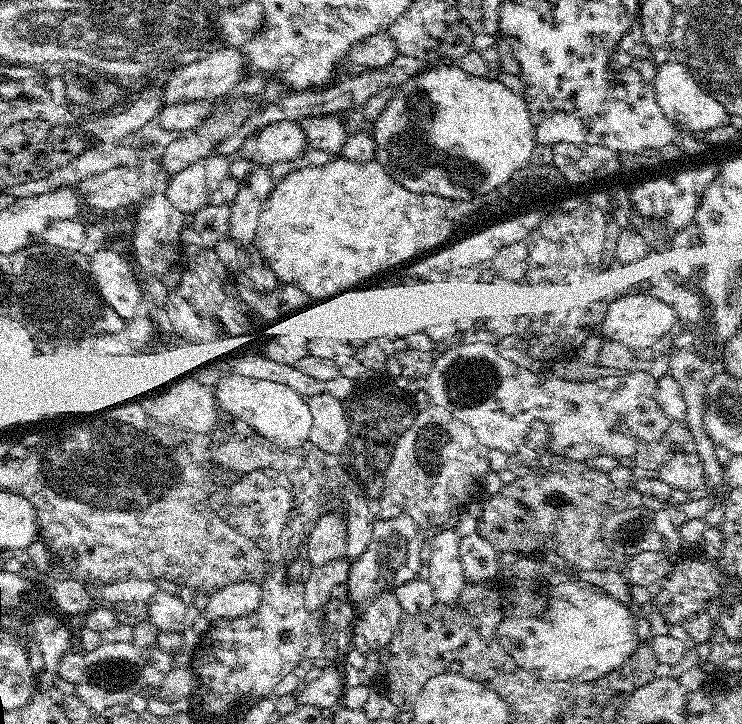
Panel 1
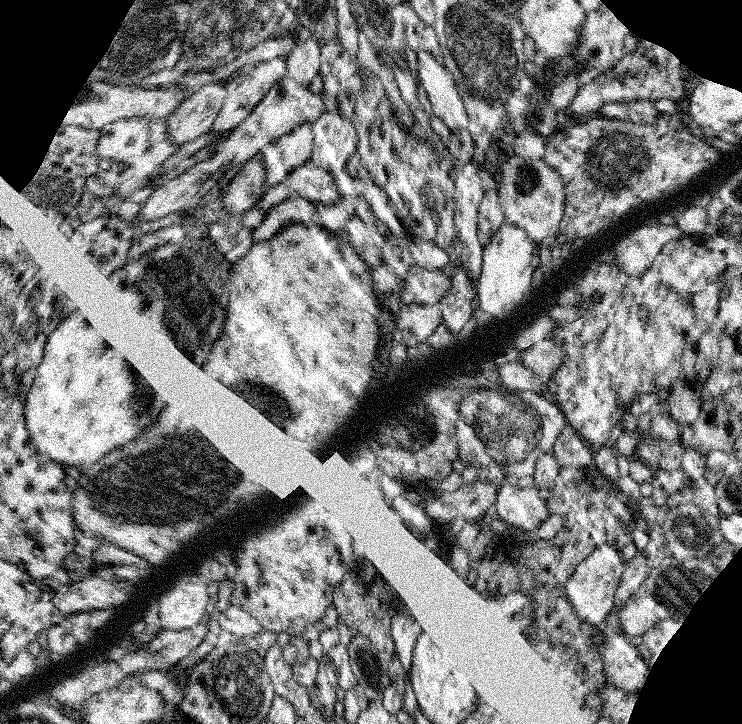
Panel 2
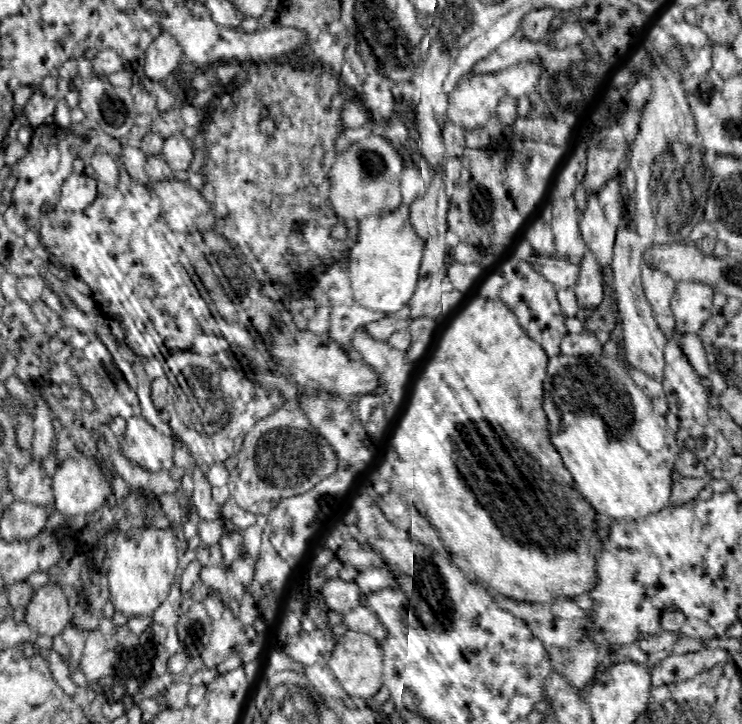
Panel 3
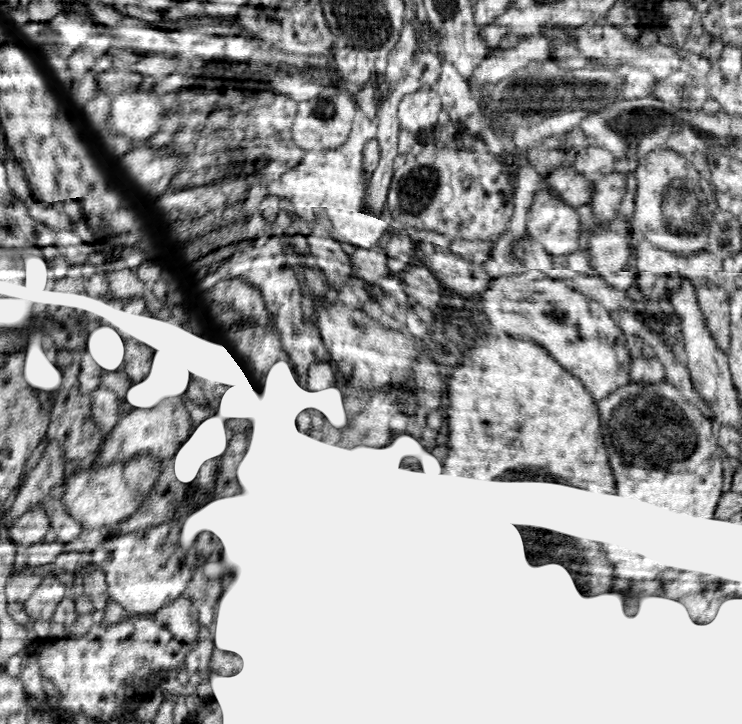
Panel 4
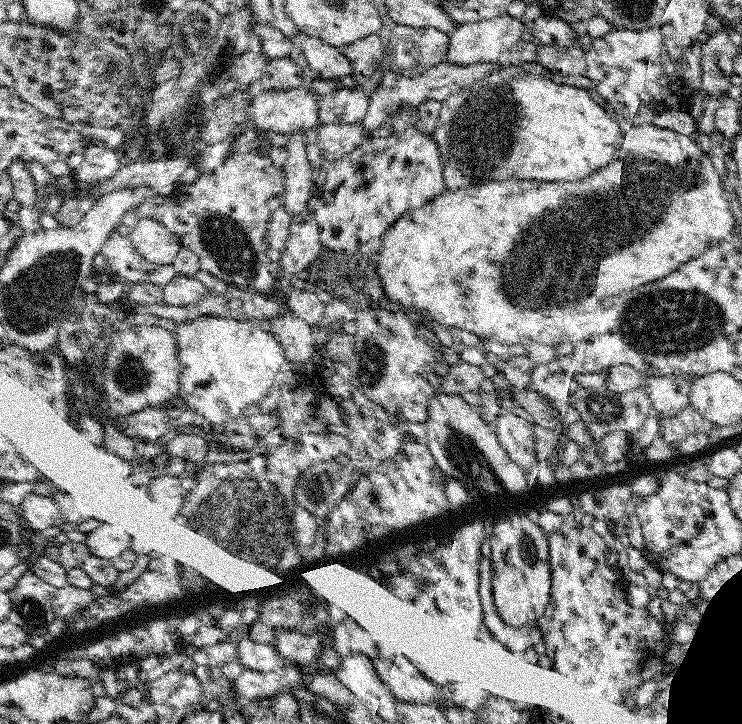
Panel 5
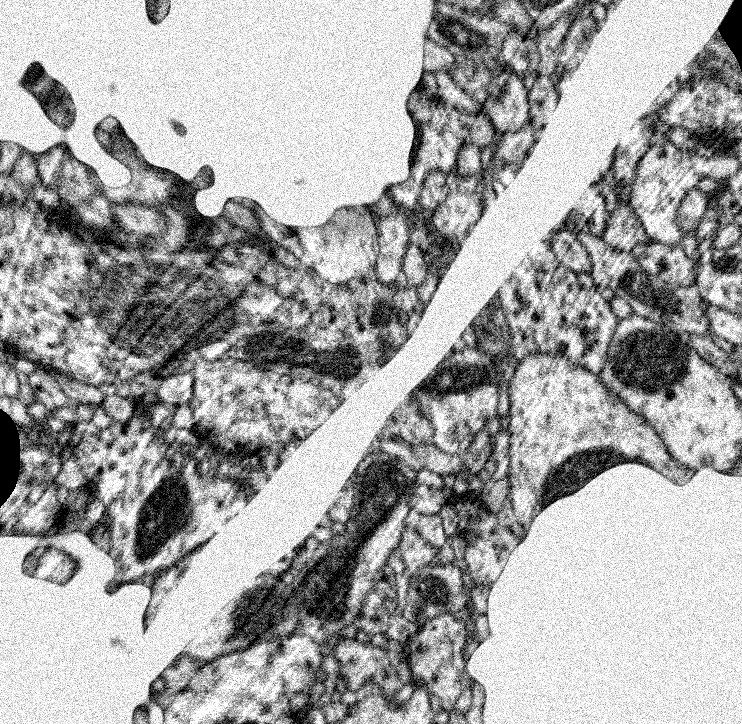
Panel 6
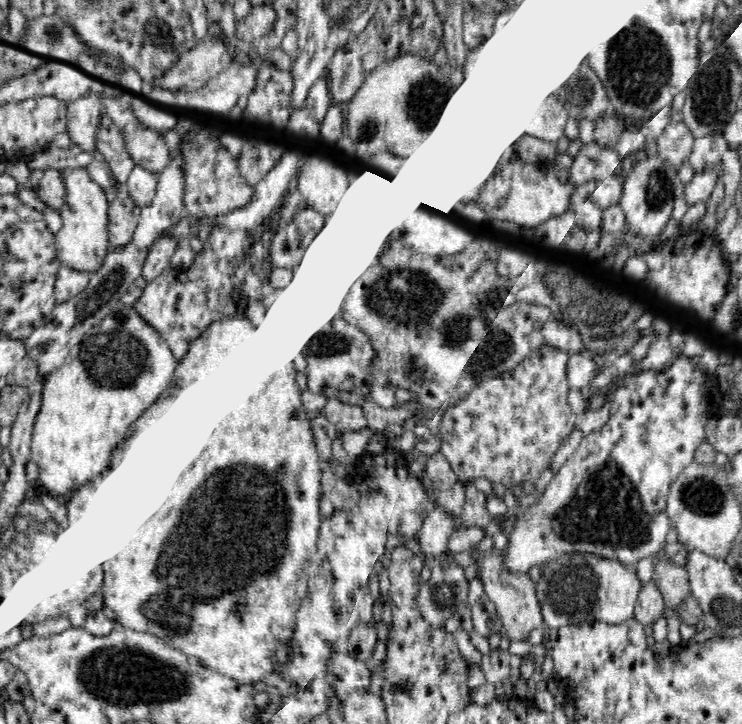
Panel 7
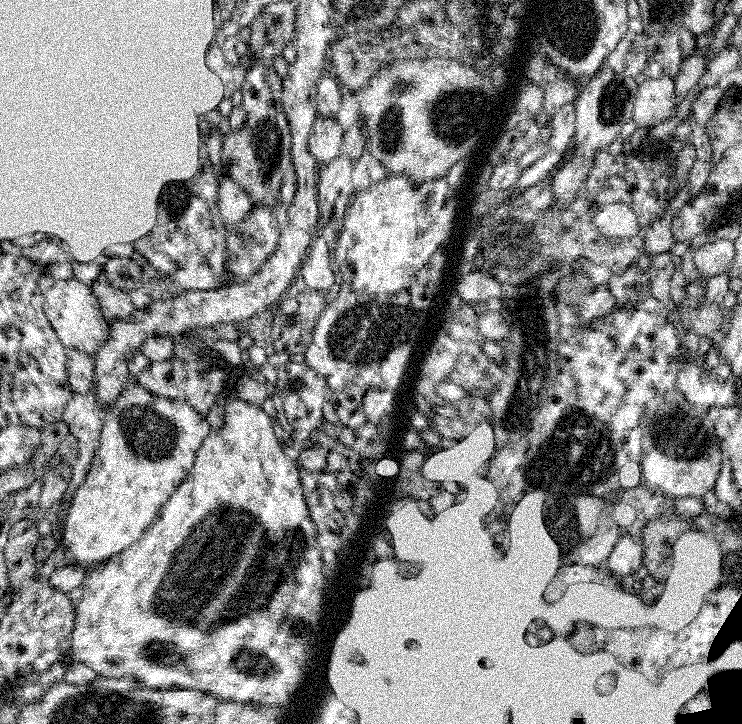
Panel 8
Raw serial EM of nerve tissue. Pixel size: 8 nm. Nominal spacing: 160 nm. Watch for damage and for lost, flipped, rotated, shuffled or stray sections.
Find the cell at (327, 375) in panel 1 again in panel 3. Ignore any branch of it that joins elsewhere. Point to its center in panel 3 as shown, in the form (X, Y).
(428, 303)

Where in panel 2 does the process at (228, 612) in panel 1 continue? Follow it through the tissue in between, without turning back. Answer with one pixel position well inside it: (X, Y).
(636, 253)

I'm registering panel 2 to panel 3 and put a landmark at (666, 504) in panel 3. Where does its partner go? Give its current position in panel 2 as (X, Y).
(15, 405)

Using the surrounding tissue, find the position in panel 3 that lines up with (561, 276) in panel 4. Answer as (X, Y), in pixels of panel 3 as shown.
(536, 265)

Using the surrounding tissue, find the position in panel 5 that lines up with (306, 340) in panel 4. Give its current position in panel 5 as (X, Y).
(379, 440)

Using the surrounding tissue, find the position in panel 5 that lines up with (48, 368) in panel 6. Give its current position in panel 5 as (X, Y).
(201, 632)

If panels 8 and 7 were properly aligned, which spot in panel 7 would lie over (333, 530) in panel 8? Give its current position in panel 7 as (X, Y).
(331, 512)

